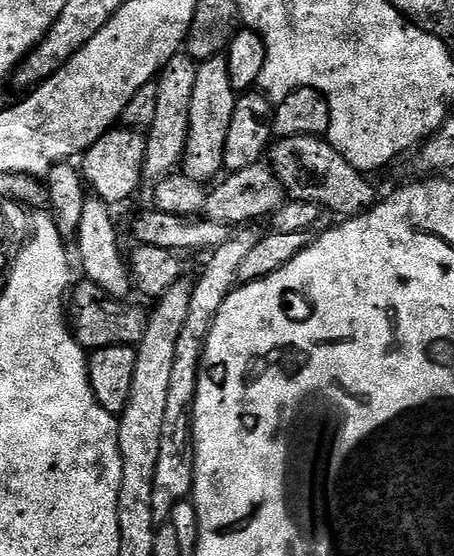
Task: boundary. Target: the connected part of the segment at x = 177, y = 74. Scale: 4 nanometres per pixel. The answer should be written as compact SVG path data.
M178 54L174 58L170 58L170 62L165 64L158 73L158 79L155 81L158 86L158 107L154 114L154 122L149 124L146 129L146 139L148 145L146 146L146 162L144 163L144 174L149 181L155 182L162 176L167 176L183 161L185 152L188 151L188 131L190 130L190 102L194 102L194 82L198 82L198 64L191 56L187 54Z

